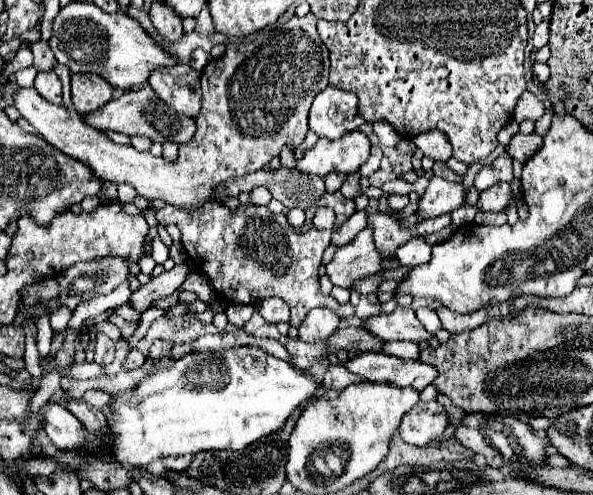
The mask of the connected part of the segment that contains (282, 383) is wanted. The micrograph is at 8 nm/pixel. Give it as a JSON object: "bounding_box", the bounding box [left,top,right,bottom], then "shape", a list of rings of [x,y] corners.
{"bounding_box":[87,346,321,468],"shape":[[[241,346],[241,348],[229,348],[229,350],[217,350],[217,352],[195,352],[195,354],[187,354],[187,356],[179,358],[169,370],[161,370],[161,372],[157,372],[155,376],[145,378],[135,390],[127,390],[127,392],[123,392],[121,396],[115,396],[115,398],[111,400],[111,410],[113,410],[113,414],[109,414],[109,430],[111,430],[111,434],[113,434],[111,444],[107,446],[105,442],[97,440],[93,432],[87,432],[87,448],[95,448],[95,446],[99,444],[103,450],[105,450],[105,448],[113,450],[115,460],[117,460],[119,464],[131,464],[131,466],[139,466],[139,468],[141,468],[141,466],[147,466],[149,462],[153,462],[153,460],[157,460],[157,458],[161,458],[161,456],[165,458],[165,456],[179,456],[179,454],[197,454],[197,452],[203,452],[203,450],[229,450],[229,452],[231,452],[231,450],[243,450],[245,446],[257,442],[259,438],[269,436],[269,434],[273,434],[273,432],[279,432],[279,430],[283,428],[283,424],[287,422],[287,418],[295,412],[295,408],[305,406],[305,404],[309,404],[309,402],[313,402],[313,400],[319,400],[319,394],[321,394],[321,384],[317,384],[317,382],[313,380],[313,376],[309,376],[309,374],[305,374],[305,372],[301,372],[301,370],[295,370],[289,362],[279,360],[279,358],[273,358],[273,356],[265,354],[265,352],[261,352],[259,348]]]}

